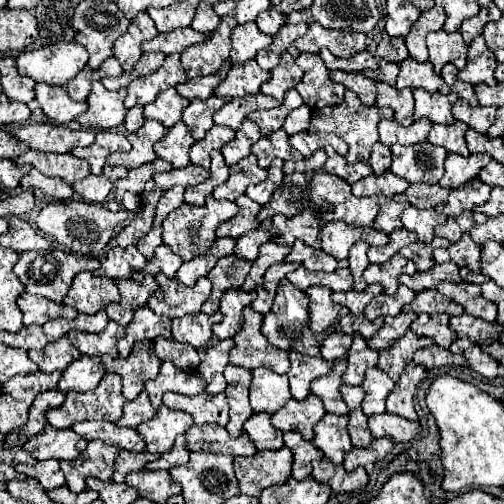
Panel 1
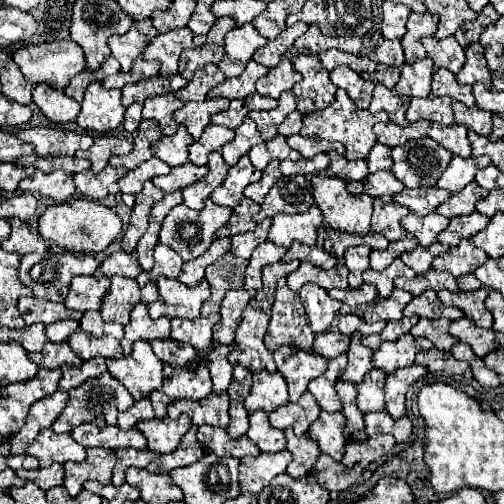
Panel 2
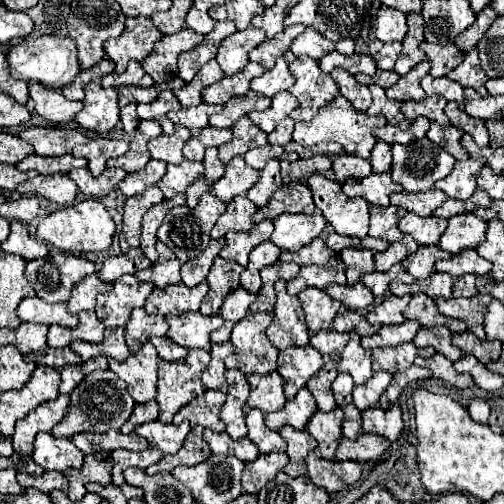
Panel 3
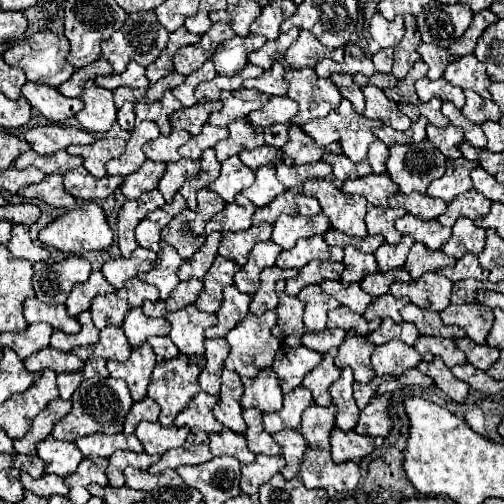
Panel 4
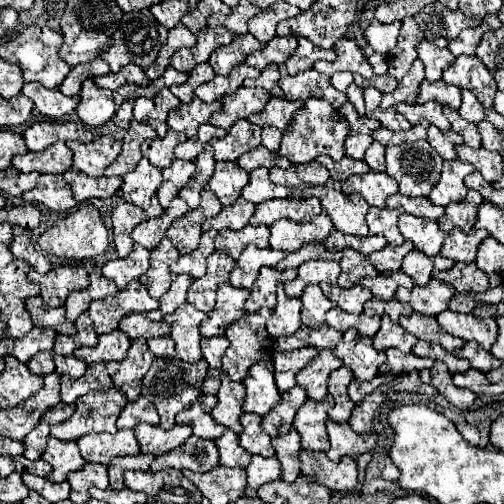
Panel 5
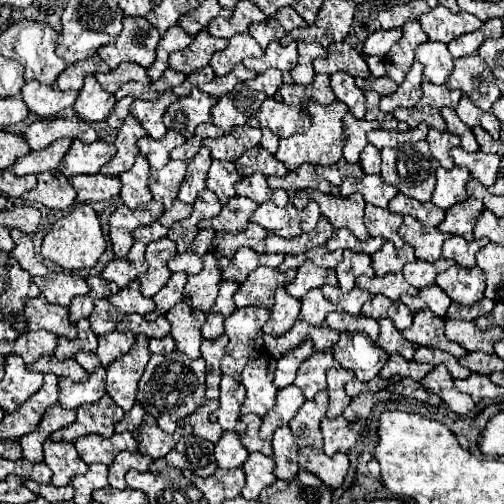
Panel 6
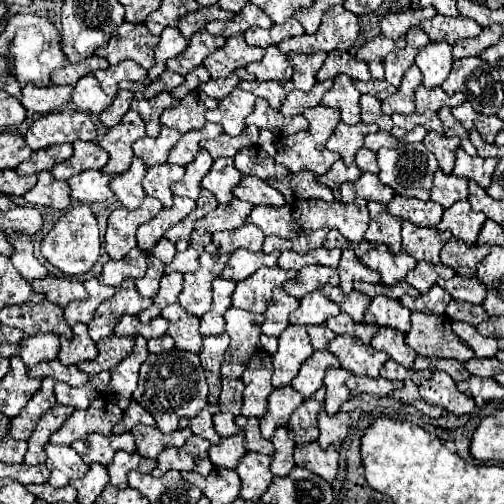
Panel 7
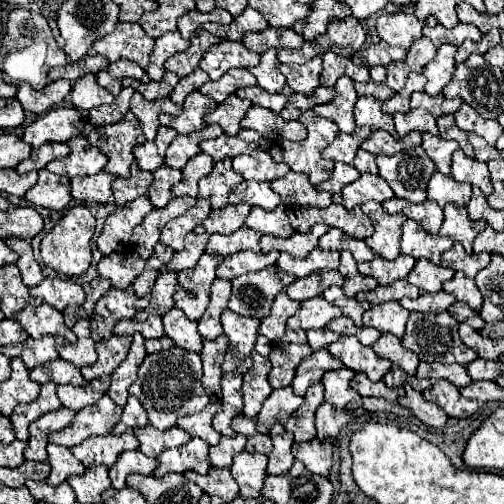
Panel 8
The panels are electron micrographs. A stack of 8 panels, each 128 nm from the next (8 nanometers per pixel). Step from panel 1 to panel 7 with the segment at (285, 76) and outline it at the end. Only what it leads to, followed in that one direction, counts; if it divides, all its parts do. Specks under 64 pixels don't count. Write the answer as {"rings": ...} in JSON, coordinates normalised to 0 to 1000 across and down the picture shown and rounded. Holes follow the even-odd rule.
{"rings":[[[504,159],[504,163],[480,163],[476,175],[488,175],[496,179],[500,187],[508,187],[512,194],[524,194],[532,198],[532,206],[540,214],[556,214],[560,198],[567,194],[567,179],[560,175],[560,167],[548,167],[548,159],[528,159],[528,163],[516,163],[516,159]]]}

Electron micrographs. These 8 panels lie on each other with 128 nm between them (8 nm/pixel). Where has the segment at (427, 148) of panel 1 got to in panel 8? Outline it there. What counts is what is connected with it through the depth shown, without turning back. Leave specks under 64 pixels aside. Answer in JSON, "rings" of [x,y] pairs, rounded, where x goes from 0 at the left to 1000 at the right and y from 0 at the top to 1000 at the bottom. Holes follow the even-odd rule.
{"rings":[[[837,290],[806,294],[782,310],[750,306],[746,325],[754,333],[754,349],[770,361],[790,393],[825,405],[845,397],[845,369],[865,341],[865,329]]]}

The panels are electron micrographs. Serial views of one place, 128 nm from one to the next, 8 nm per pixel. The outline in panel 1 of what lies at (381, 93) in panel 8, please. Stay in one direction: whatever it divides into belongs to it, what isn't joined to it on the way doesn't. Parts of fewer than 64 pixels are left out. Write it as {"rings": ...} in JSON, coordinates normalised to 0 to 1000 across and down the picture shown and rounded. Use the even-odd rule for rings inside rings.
{"rings":[[[754,123],[750,139],[738,147],[742,159],[754,159],[778,171],[786,167],[786,151],[790,151],[790,127],[778,127],[778,123]]]}

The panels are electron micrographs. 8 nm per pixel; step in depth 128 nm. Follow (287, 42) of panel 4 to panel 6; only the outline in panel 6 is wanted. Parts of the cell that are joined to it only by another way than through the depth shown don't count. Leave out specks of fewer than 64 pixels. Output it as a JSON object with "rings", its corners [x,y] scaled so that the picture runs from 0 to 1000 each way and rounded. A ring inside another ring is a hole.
{"rings":[[[579,79],[567,91],[560,91],[556,83],[540,83],[532,87],[532,95],[516,115],[488,115],[480,127],[512,147],[532,135],[552,135],[560,143],[571,143],[587,131],[587,119],[591,119],[591,99],[587,99],[587,83]]]}

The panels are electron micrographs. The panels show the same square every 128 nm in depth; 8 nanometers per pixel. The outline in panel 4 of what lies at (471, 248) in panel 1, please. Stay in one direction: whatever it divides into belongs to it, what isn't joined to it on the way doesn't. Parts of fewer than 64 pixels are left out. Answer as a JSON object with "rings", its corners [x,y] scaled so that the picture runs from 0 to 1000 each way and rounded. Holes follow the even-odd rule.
{"rings":[[[917,508],[901,528],[889,532],[873,532],[873,544],[881,544],[885,552],[893,552],[897,560],[913,560],[925,552],[944,552],[944,556],[968,556],[968,540],[960,540],[960,532],[952,532],[948,508]]]}

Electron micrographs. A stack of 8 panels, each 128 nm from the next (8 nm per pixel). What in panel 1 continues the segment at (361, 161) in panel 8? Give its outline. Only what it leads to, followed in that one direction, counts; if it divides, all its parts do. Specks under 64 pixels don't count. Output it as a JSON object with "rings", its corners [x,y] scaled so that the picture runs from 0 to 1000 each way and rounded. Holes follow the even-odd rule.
{"rings":[[[750,282],[750,286],[738,294],[738,310],[734,310],[738,341],[742,341],[746,349],[762,345],[762,341],[774,333],[774,317],[778,317],[778,310],[774,310],[774,294]]]}

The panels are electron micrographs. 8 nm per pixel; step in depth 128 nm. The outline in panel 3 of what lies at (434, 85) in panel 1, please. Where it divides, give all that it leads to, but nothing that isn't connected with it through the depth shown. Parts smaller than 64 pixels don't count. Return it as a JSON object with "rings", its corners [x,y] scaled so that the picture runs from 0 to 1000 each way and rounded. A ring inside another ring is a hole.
{"rings":[[[849,119],[833,123],[806,151],[798,151],[782,171],[774,171],[766,179],[766,190],[782,194],[782,198],[798,198],[798,202],[806,202],[806,198],[825,198],[829,202],[829,198],[845,194],[837,171],[833,171],[833,159],[849,147],[849,139],[853,139],[853,123]]]}

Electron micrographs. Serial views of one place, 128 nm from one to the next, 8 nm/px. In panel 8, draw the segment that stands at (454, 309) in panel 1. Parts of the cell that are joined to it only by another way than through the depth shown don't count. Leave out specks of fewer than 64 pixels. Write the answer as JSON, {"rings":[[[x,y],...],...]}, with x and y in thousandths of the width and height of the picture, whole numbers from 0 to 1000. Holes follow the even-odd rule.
{"rings":[[[817,619],[813,635],[806,643],[806,663],[798,671],[798,687],[825,698],[833,714],[841,718],[881,718],[881,722],[897,722],[909,718],[917,726],[925,726],[929,718],[937,718],[948,702],[929,690],[913,667],[909,667],[909,639],[889,623],[889,619],[873,619],[873,623],[841,623],[841,619]]]}

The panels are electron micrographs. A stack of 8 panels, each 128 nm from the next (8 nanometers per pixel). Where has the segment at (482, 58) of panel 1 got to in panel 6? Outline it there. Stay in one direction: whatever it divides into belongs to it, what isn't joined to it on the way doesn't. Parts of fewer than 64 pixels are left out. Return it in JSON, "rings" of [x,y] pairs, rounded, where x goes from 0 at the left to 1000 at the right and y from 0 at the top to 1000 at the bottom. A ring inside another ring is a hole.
{"rings":[[[948,107],[925,115],[901,115],[901,139],[885,159],[893,179],[917,179],[929,187],[940,210],[968,222],[980,198],[992,194],[992,179],[976,159],[976,143]]]}

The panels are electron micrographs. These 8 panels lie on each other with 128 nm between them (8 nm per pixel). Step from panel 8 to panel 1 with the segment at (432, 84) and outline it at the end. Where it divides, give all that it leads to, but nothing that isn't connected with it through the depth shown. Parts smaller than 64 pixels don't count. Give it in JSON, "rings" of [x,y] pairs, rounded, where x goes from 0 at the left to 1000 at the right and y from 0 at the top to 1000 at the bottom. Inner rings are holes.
{"rings":[[[853,63],[845,71],[845,87],[849,87],[849,107],[853,107],[853,123],[861,127],[861,139],[873,143],[881,127],[897,123],[909,139],[921,135],[925,127],[925,99],[929,91],[921,87],[913,63]]]}

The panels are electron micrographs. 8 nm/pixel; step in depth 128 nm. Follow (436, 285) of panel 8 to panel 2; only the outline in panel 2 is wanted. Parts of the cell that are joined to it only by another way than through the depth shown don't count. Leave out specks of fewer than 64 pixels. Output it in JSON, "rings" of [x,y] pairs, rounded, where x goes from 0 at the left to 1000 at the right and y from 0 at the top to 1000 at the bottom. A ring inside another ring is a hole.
{"rings":[[[861,480],[857,488],[829,488],[825,496],[817,500],[802,500],[802,508],[794,508],[794,516],[813,528],[825,544],[837,544],[837,540],[849,540],[857,532],[857,516],[873,504],[881,504],[889,496],[889,488],[873,484],[873,480]]]}

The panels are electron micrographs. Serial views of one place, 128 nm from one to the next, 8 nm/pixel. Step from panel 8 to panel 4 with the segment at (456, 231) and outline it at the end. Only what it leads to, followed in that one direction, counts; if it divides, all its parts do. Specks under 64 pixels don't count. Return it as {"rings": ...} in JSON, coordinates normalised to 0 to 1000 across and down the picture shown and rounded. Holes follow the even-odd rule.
{"rings":[[[933,377],[921,381],[913,389],[905,389],[897,401],[889,401],[889,417],[869,433],[869,440],[877,448],[897,448],[909,433],[933,433],[944,437],[952,429],[964,429],[972,421],[976,401],[968,393],[960,393],[952,381]]]}

